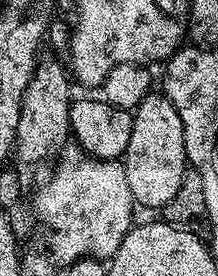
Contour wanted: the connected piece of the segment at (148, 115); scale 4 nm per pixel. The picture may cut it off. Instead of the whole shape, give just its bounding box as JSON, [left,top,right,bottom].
[124,94,188,210]

